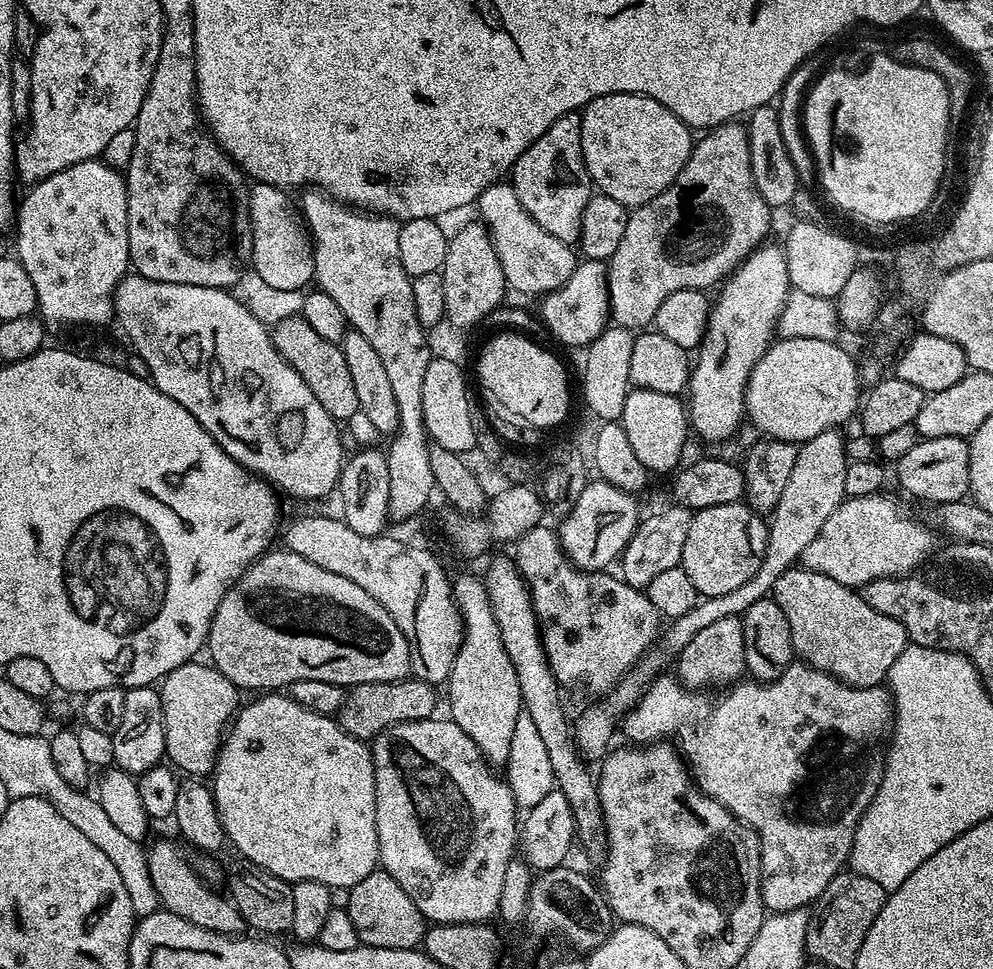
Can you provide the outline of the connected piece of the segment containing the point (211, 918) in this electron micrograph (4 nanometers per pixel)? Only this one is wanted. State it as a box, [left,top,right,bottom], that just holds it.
[146,840,246,935]

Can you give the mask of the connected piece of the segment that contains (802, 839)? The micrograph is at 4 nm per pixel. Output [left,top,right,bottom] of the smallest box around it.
[622,662,894,913]

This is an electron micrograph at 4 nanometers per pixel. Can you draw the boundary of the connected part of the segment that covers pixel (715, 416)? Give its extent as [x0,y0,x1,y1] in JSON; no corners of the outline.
[686,247,790,442]

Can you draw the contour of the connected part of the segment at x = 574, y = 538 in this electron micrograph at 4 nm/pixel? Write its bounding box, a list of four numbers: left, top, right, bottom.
[559,478,642,572]

